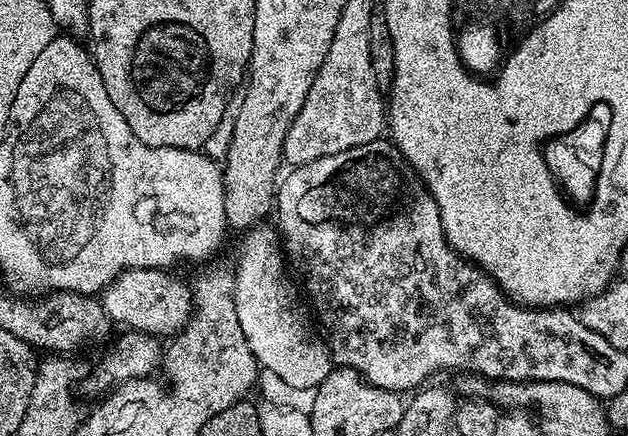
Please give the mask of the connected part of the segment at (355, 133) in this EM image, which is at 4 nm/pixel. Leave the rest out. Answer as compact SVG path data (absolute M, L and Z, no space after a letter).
M336 24L335 35L332 37L331 47L321 64L320 71L313 77L312 85L304 103L289 125L285 133L282 160L291 167L306 165L315 159L325 158L327 155L338 154L339 151L349 150L351 147L362 146L363 143L378 140L387 125L387 105L383 91L378 87L374 70L371 69L369 57L369 26L365 29L341 29Z

